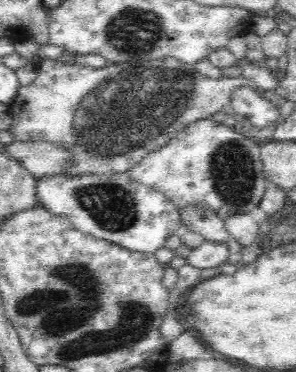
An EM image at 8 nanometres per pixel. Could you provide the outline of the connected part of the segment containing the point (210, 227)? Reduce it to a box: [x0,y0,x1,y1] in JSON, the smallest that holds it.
[180,206,231,244]

